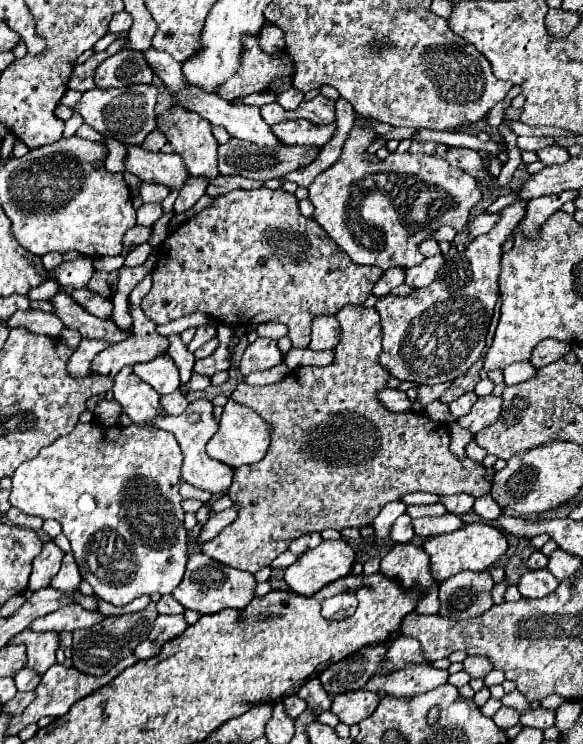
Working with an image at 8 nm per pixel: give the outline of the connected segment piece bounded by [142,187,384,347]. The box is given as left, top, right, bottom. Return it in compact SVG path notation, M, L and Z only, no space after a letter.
M260 187L260 189L234 189L226 195L220 195L216 197L216 201L206 207L202 213L196 213L194 217L190 217L184 225L180 225L174 233L168 235L168 239L158 247L156 251L158 255L158 263L154 267L154 273L152 273L152 289L150 293L144 297L142 301L142 311L146 313L148 319L152 319L156 325L164 325L164 323L170 323L178 317L184 317L184 315L190 315L190 313L206 313L208 317L216 319L218 323L224 323L224 325L230 325L230 327L250 327L250 325L260 325L260 323L268 323L268 321L274 321L274 323L282 323L288 327L288 337L292 339L292 345L294 347L306 347L308 341L310 341L310 323L316 315L336 315L340 311L340 307L344 307L346 303L364 303L370 295L372 295L372 287L380 281L380 277L384 275L384 271L380 267L364 267L364 265L356 265L352 263L352 259L348 259L348 255L344 255L344 251L340 251L340 247L336 247L336 243L332 243L332 239L328 239L328 233L324 231L324 227L320 227L314 219L310 217L304 217L298 209L298 199L292 195L292 193L286 193L282 189L266 189L266 187Z

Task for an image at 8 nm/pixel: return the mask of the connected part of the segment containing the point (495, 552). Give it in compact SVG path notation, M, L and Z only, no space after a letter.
M472 523L466 525L454 533L446 533L446 535L436 535L436 537L428 537L426 543L422 545L424 551L430 555L430 571L432 577L442 583L444 579L460 573L460 571L486 571L490 569L496 561L500 561L500 557L506 553L508 549L508 541L502 535L502 531L498 531L494 525L488 523Z

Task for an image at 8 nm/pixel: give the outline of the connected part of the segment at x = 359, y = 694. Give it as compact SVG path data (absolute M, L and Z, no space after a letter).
M364 689L336 695L332 701L332 711L338 715L338 719L346 725L360 723L362 719L370 717L378 707L376 693L368 693Z

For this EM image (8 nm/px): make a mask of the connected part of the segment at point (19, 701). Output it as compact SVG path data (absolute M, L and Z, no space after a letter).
M30 691L30 693L16 693L16 697L8 703L2 705L2 709L6 709L8 713L12 715L20 715L32 701L36 699L36 691Z

